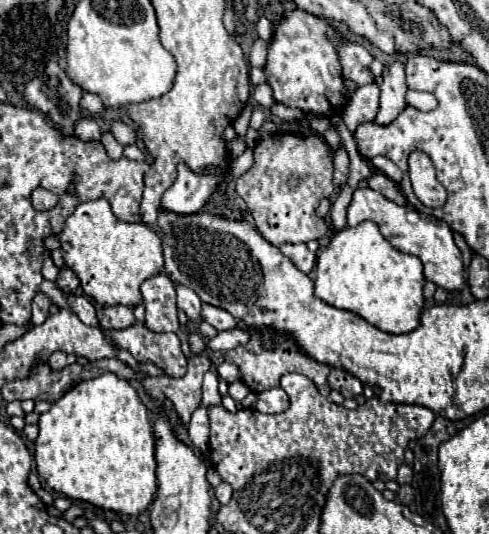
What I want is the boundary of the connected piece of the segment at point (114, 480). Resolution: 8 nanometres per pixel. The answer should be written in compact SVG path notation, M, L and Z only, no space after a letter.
M113 373L81 381L53 407L39 417L39 437L35 441L35 463L39 477L55 489L75 501L87 501L95 507L117 511L123 515L139 515L153 501L157 491L157 463L155 463L155 437L151 437L151 423L147 407L137 397L137 391L129 381L121 381Z

